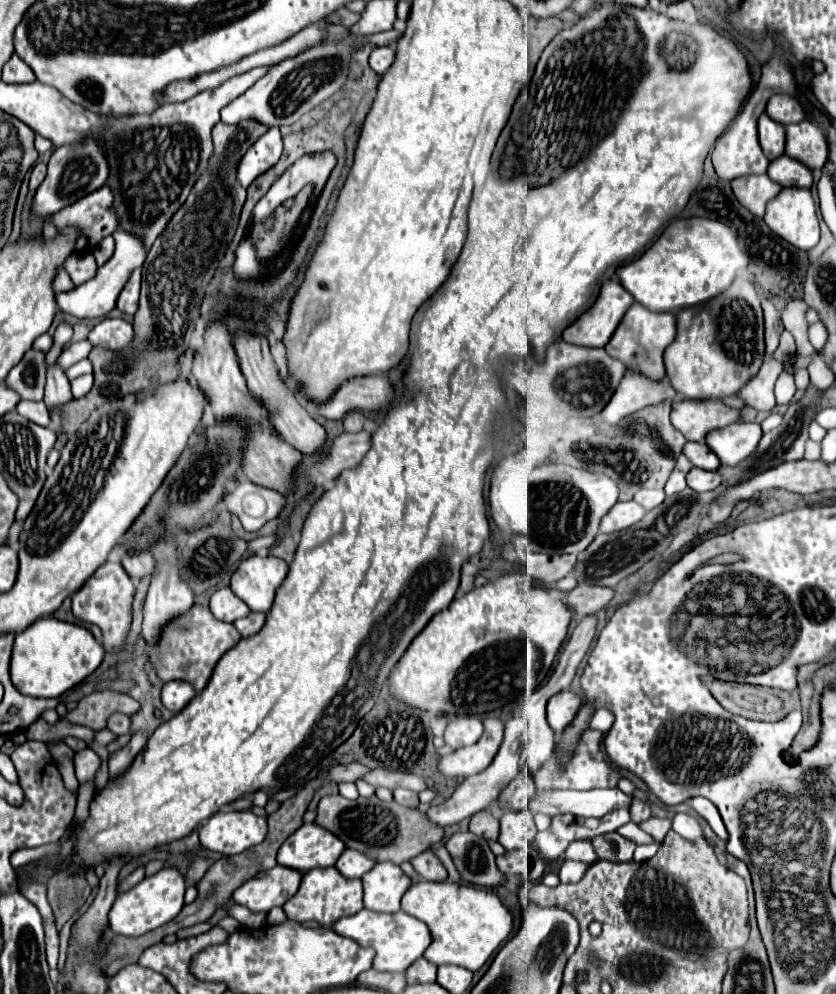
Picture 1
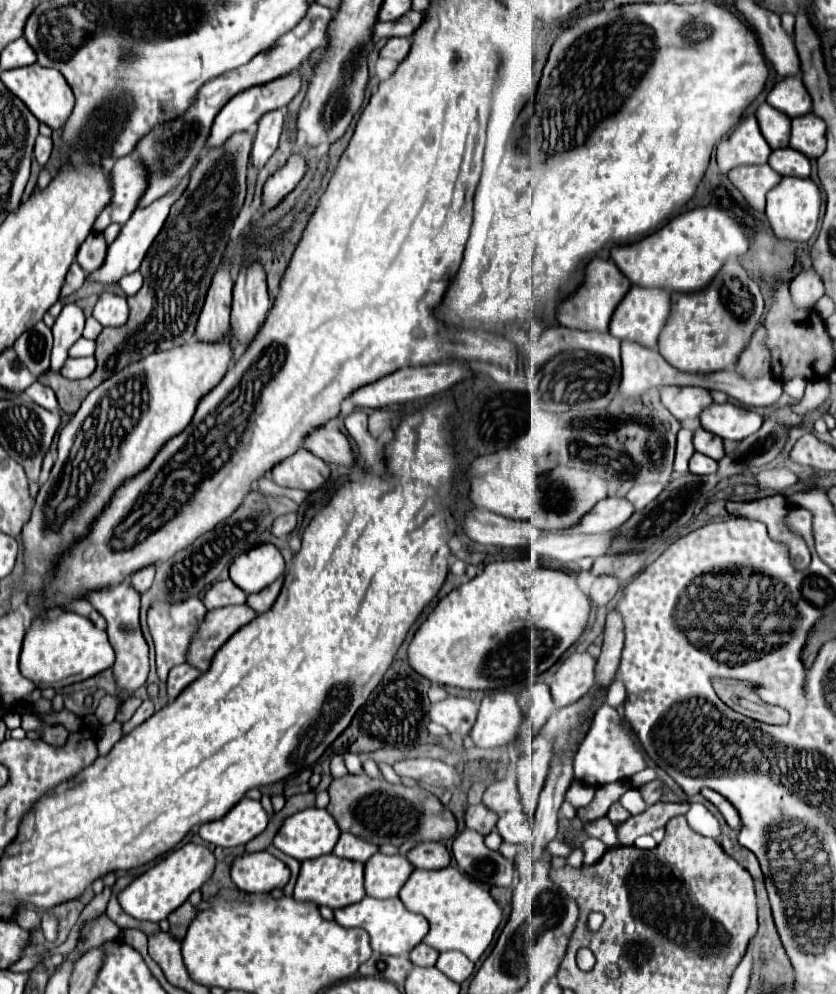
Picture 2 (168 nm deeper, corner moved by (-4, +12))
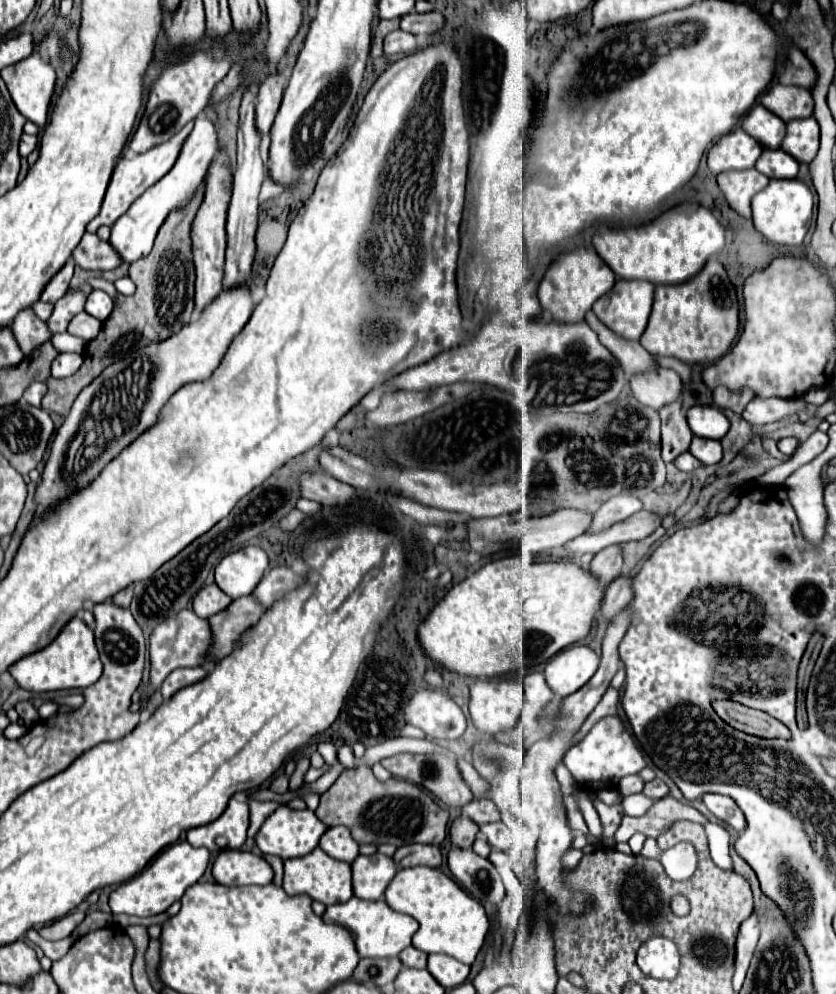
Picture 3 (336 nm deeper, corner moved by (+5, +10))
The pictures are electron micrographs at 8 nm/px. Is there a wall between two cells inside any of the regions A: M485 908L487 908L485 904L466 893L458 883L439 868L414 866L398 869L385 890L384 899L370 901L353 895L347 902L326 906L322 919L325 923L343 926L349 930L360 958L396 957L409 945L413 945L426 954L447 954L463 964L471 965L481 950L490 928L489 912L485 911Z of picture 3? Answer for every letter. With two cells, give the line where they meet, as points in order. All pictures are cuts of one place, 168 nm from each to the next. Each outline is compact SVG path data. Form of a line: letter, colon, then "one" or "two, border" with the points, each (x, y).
A: two, border (383, 899), (393, 909), (410, 915), (418, 923), (418, 927), (411, 938), (412, 944)

